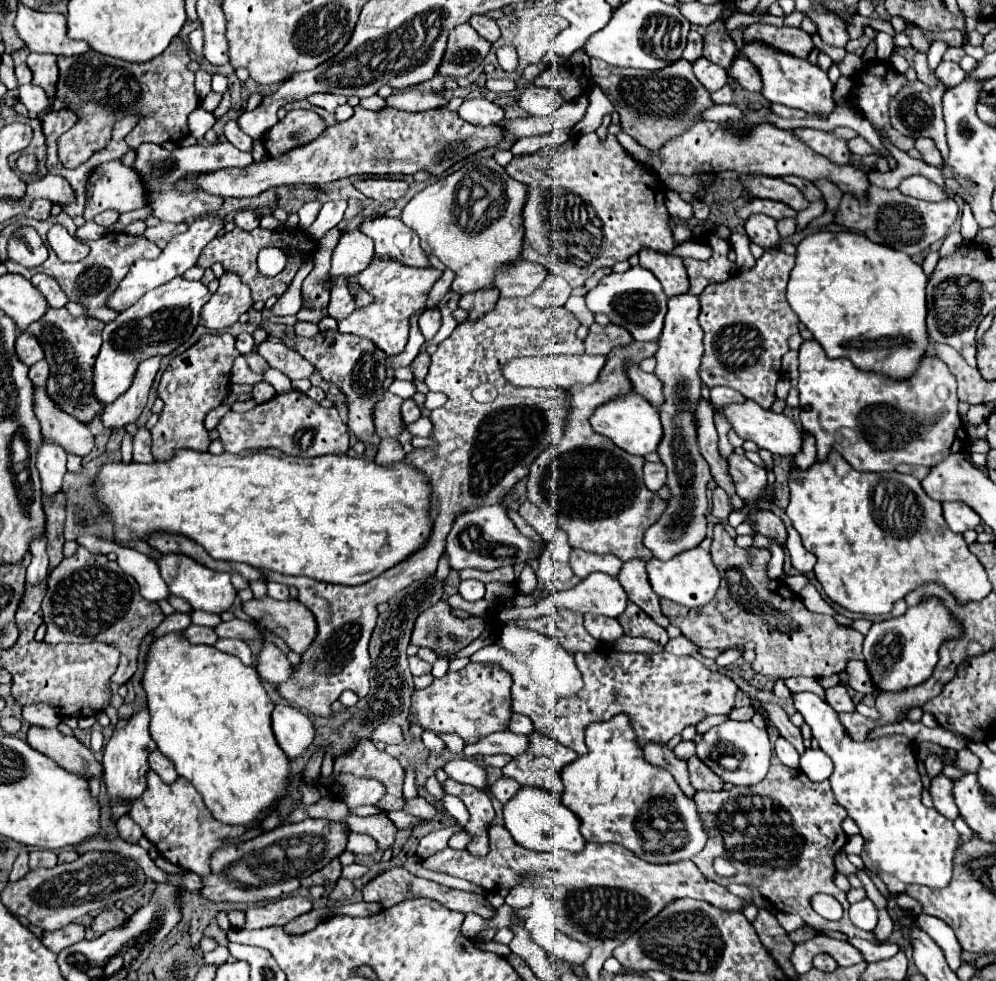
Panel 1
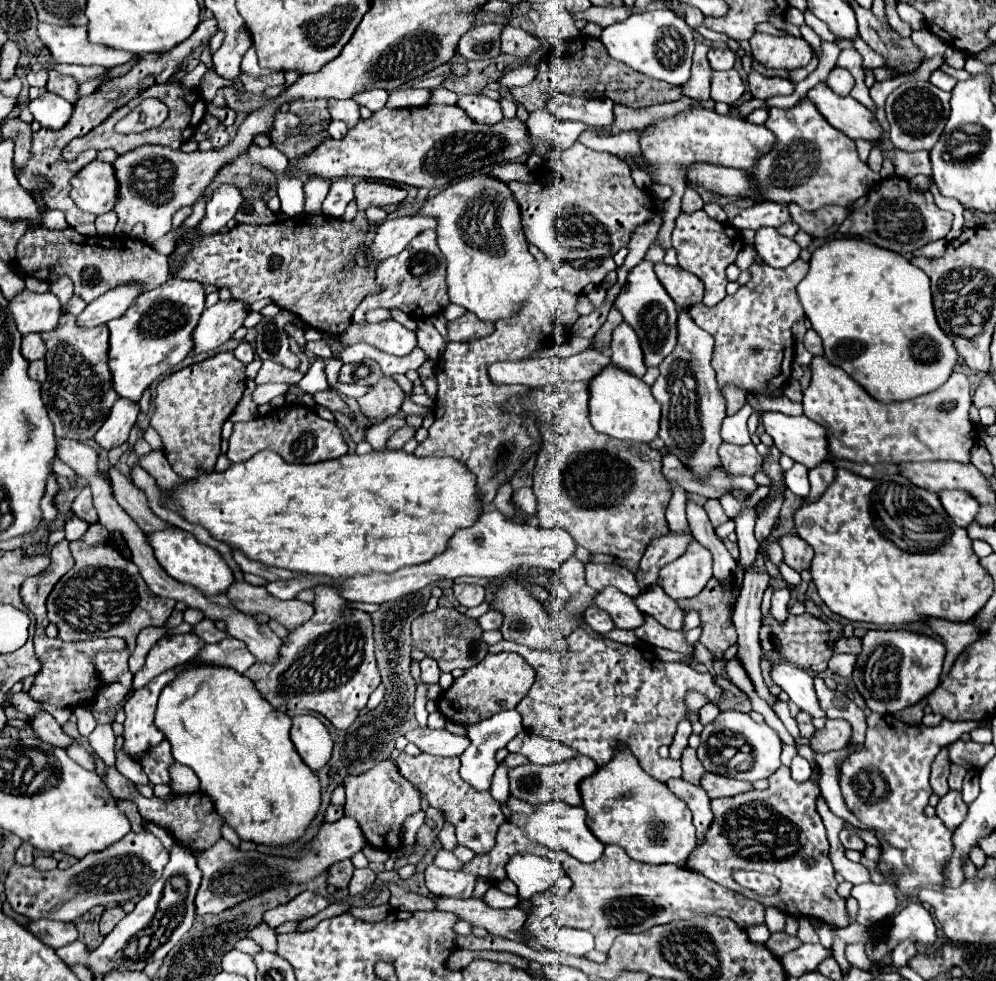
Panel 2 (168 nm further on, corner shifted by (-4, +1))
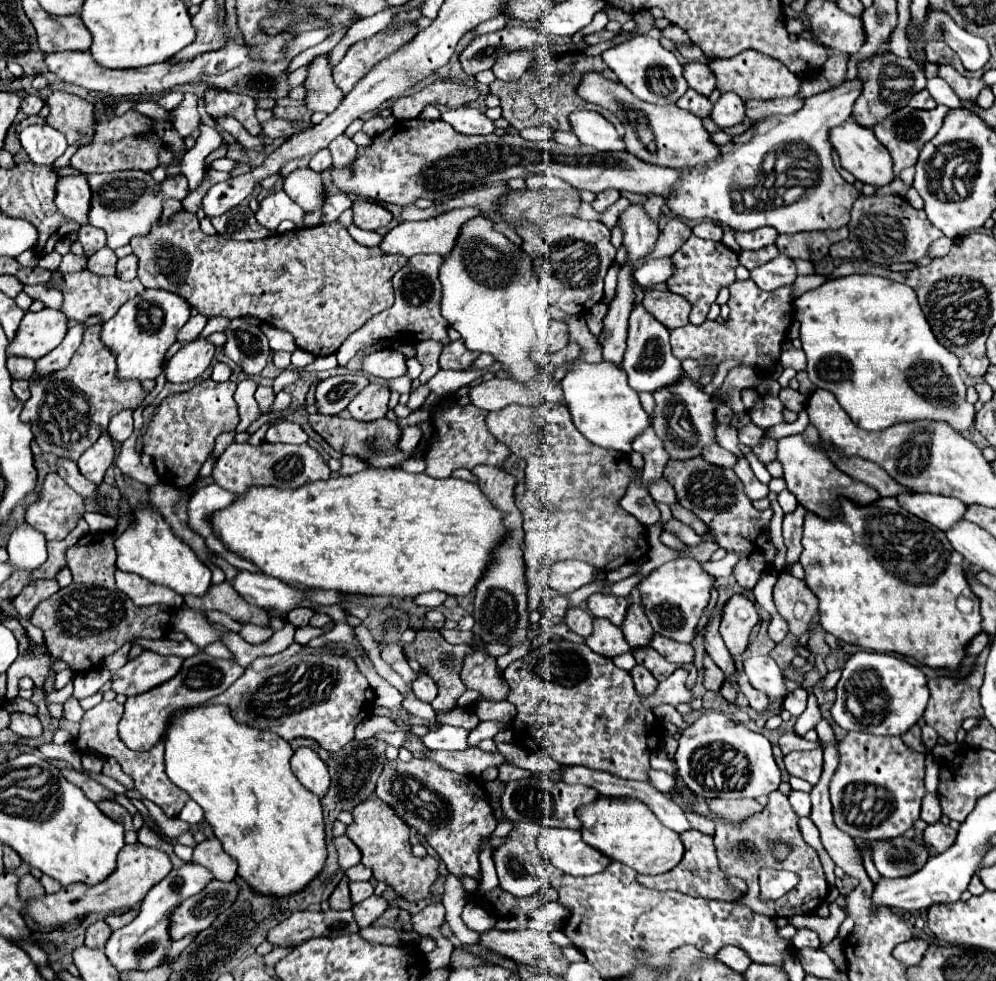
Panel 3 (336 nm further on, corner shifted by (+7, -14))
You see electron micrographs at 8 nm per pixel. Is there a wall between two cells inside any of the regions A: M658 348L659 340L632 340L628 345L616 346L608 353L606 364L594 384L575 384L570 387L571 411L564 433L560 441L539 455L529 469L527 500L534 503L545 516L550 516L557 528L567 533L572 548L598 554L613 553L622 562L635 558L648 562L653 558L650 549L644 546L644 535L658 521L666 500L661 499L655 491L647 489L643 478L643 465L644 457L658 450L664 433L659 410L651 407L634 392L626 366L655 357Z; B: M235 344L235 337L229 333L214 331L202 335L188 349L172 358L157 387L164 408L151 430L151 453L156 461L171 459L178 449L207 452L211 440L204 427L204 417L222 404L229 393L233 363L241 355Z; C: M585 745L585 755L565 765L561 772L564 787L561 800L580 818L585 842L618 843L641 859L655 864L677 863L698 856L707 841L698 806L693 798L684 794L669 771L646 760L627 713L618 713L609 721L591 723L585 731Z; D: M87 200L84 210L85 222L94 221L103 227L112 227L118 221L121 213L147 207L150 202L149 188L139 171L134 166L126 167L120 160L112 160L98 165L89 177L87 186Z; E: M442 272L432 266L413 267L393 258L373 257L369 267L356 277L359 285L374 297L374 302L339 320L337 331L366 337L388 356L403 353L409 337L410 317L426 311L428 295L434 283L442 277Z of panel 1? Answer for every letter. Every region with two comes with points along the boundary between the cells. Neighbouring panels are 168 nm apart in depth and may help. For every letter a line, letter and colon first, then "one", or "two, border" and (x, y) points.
A: two, border (634, 393), (604, 402), (589, 417), (589, 422), (594, 429), (620, 448), (643, 457)
B: one
C: one
D: two, border (119, 214), (113, 209), (108, 209), (100, 212), (92, 219)
E: one

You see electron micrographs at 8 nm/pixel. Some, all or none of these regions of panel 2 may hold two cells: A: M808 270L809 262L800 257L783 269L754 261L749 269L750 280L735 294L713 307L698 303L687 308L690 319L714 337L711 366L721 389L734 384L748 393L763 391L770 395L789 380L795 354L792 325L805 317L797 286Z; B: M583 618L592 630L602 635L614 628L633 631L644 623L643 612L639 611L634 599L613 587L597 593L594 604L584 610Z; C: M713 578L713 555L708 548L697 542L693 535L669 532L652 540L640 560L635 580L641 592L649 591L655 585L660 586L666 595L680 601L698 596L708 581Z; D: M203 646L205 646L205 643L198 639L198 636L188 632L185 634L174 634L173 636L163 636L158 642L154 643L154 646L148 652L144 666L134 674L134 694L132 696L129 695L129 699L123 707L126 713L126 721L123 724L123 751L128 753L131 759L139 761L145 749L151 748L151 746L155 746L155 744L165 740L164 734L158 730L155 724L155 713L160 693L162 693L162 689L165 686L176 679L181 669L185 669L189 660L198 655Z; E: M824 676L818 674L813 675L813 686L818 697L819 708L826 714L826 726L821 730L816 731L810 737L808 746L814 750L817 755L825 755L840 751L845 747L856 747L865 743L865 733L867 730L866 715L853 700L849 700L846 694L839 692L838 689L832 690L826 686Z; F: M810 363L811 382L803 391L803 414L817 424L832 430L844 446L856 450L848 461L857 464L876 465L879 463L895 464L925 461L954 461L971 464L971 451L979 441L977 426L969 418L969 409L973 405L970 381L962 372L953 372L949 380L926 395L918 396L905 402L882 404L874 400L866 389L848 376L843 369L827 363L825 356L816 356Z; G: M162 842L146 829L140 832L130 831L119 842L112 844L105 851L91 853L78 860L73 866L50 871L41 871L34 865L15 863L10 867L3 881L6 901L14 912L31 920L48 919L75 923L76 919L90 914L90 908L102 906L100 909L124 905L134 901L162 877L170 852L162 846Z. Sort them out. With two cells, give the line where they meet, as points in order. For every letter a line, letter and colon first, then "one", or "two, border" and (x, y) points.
A: one
B: two, border (593, 604), (598, 605), (608, 614), (615, 627)
C: two, border (694, 539), (680, 555), (667, 563), (658, 572), (657, 584)
D: two, border (186, 664), (181, 663), (172, 669), (167, 669), (140, 687), (134, 688)
E: two, border (828, 719), (842, 719), (850, 727), (851, 733), (846, 744), (847, 746)
F: one
G: one

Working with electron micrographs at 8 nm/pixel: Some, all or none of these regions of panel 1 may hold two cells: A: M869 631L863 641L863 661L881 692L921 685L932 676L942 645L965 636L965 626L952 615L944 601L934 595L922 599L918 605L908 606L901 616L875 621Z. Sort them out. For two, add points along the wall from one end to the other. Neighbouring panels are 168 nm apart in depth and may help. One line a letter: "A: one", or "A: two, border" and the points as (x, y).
A: one

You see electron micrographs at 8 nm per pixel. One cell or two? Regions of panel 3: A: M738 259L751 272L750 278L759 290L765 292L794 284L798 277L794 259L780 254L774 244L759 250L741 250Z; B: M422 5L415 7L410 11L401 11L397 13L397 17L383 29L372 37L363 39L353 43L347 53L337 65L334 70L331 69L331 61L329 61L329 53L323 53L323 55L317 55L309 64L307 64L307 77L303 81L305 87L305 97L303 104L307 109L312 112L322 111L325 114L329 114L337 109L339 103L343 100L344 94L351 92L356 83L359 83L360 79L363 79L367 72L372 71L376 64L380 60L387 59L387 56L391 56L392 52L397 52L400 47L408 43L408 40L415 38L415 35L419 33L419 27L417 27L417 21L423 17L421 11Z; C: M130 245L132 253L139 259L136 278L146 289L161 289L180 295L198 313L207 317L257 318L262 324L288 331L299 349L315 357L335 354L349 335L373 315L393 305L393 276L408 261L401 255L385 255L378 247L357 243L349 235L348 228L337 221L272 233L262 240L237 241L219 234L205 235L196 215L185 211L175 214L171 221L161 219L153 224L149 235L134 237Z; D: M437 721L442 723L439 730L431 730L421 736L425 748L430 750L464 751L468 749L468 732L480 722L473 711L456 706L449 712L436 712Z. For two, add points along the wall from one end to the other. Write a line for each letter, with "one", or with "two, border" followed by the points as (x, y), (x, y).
A: two, border (779, 254), (767, 262), (755, 266), (750, 271)
B: two, border (333, 70), (333, 82), (343, 94)
C: one
D: two, border (443, 725), (445, 723), (462, 726), (468, 731)

